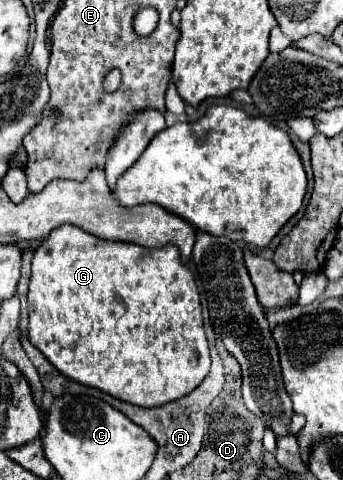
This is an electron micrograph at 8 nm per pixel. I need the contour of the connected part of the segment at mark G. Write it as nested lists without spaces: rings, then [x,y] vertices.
[[[63,225],[59,229],[53,229],[53,233],[37,247],[33,261],[31,261],[31,281],[29,281],[29,341],[51,361],[51,365],[63,373],[65,377],[97,387],[121,401],[127,401],[131,405],[139,407],[157,407],[169,401],[175,401],[179,397],[189,395],[209,373],[211,357],[209,357],[209,347],[203,331],[203,321],[201,321],[201,303],[199,303],[199,293],[195,285],[193,273],[181,263],[179,249],[175,245],[165,245],[159,249],[147,249],[135,243],[123,243],[123,241],[105,241],[99,237],[93,237],[91,233],[73,227],[73,225]]]

